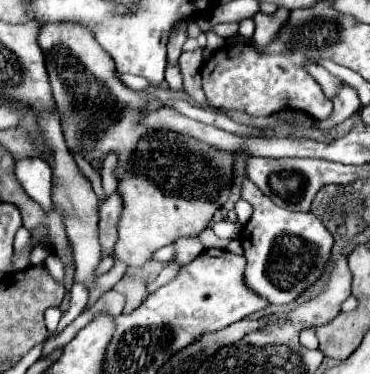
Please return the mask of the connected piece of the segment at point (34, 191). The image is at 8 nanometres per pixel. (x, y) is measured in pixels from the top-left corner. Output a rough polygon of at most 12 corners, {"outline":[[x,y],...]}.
{"outline":[[40,157],[16,161],[24,191],[52,211],[52,171]]}

